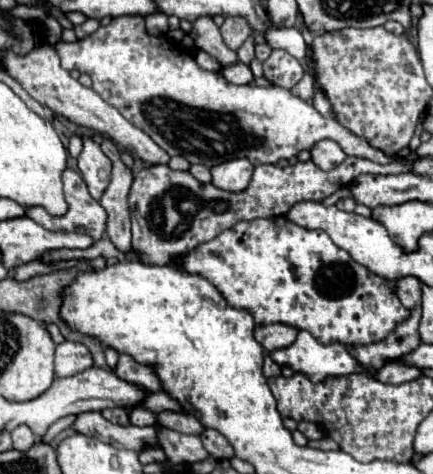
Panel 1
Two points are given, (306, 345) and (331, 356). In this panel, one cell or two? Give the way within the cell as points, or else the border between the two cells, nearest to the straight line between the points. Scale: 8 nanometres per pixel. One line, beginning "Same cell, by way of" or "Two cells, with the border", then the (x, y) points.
Same cell, by way of (319, 352)

